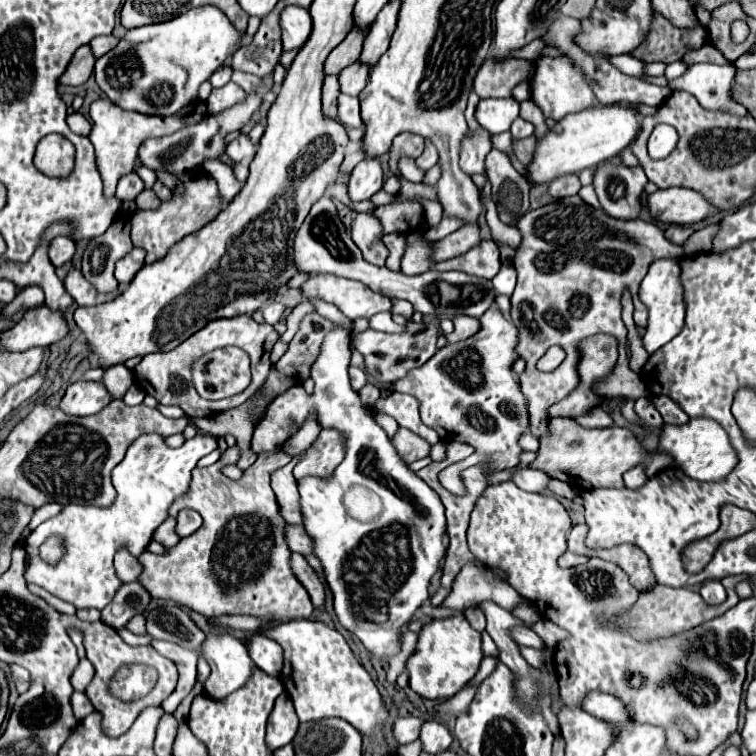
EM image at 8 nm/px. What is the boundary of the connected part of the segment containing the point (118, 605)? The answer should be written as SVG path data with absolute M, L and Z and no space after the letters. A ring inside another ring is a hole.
M125 583L113 601L101 611L101 621L109 627L123 629L135 615L143 615L151 603L151 595L141 583Z

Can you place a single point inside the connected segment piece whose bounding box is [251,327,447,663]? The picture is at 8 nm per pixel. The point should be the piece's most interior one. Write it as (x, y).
(363, 520)

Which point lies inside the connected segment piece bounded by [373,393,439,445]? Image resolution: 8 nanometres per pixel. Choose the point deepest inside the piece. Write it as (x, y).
(403, 407)

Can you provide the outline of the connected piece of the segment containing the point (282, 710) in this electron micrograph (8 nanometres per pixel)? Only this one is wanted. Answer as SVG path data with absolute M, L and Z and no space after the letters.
M283 693L281 697L277 697L275 707L269 715L269 723L267 723L269 749L279 749L279 747L291 743L293 737L297 735L297 729L299 729L299 719L295 715L293 703L291 703L289 695Z

